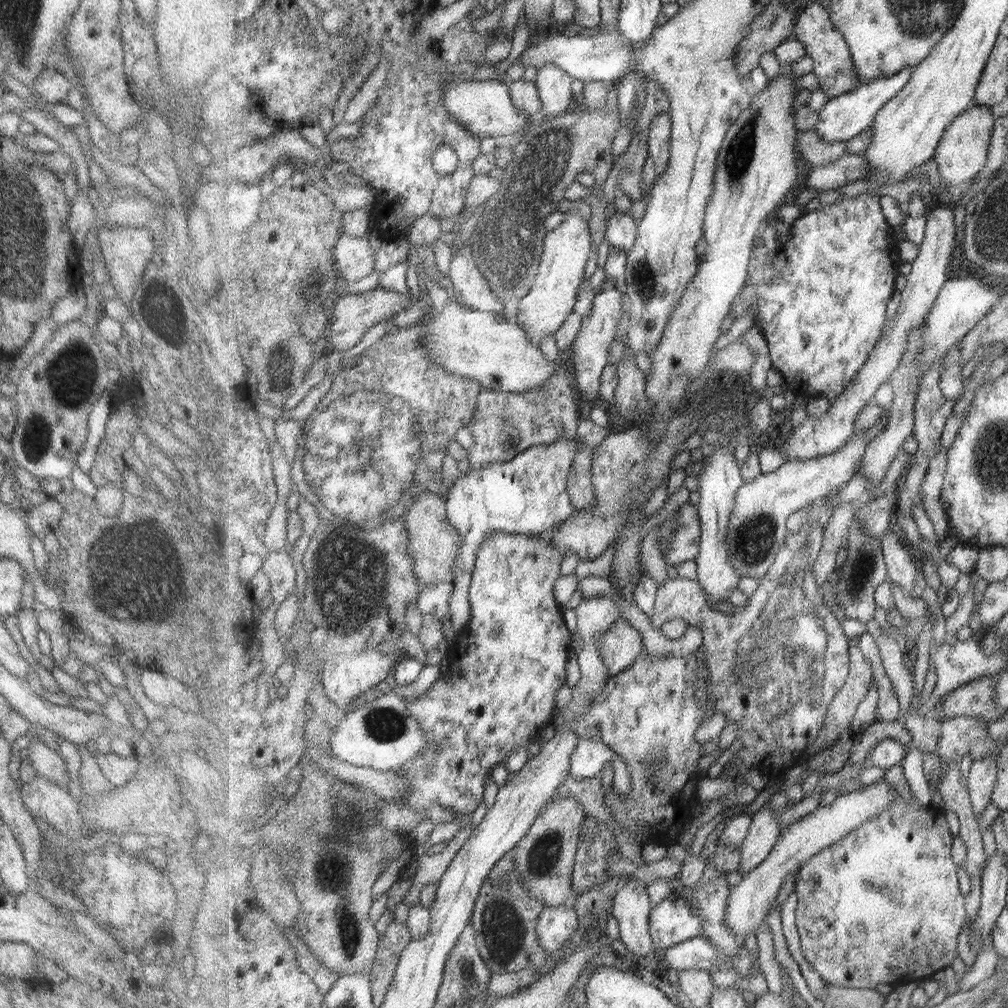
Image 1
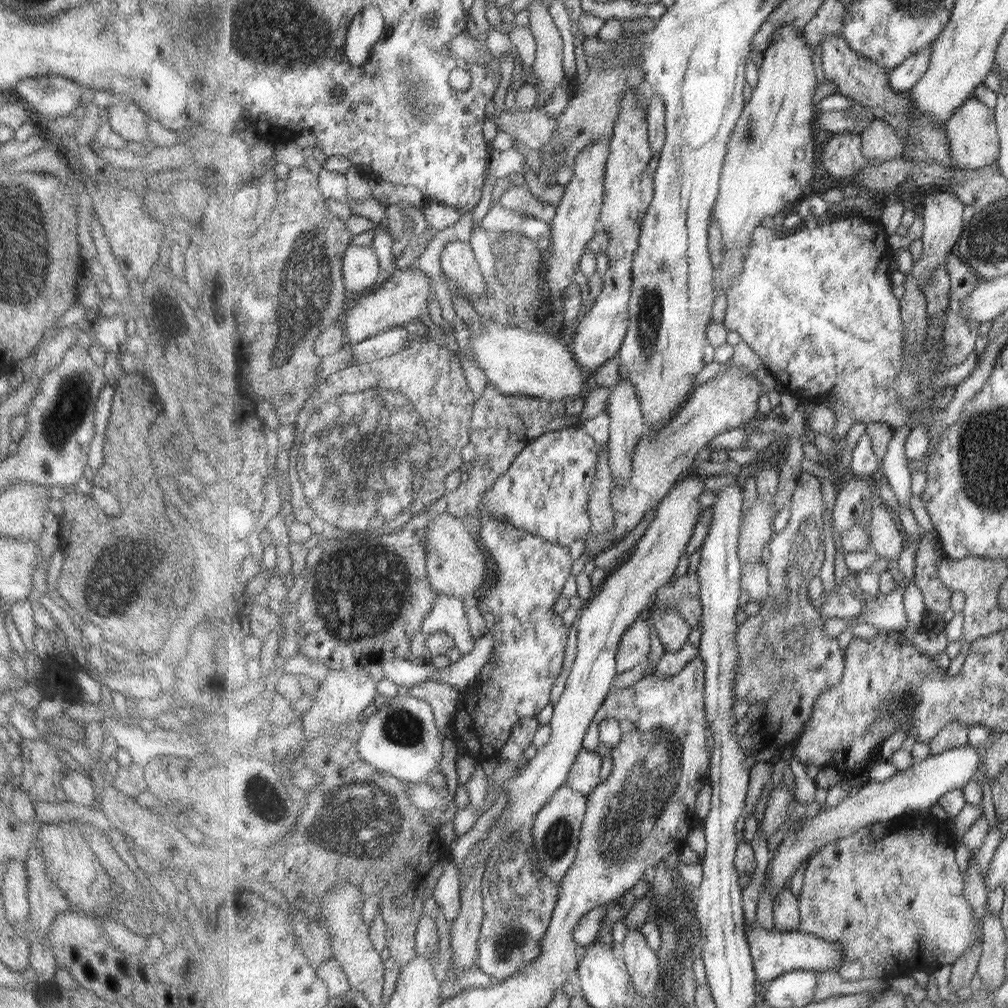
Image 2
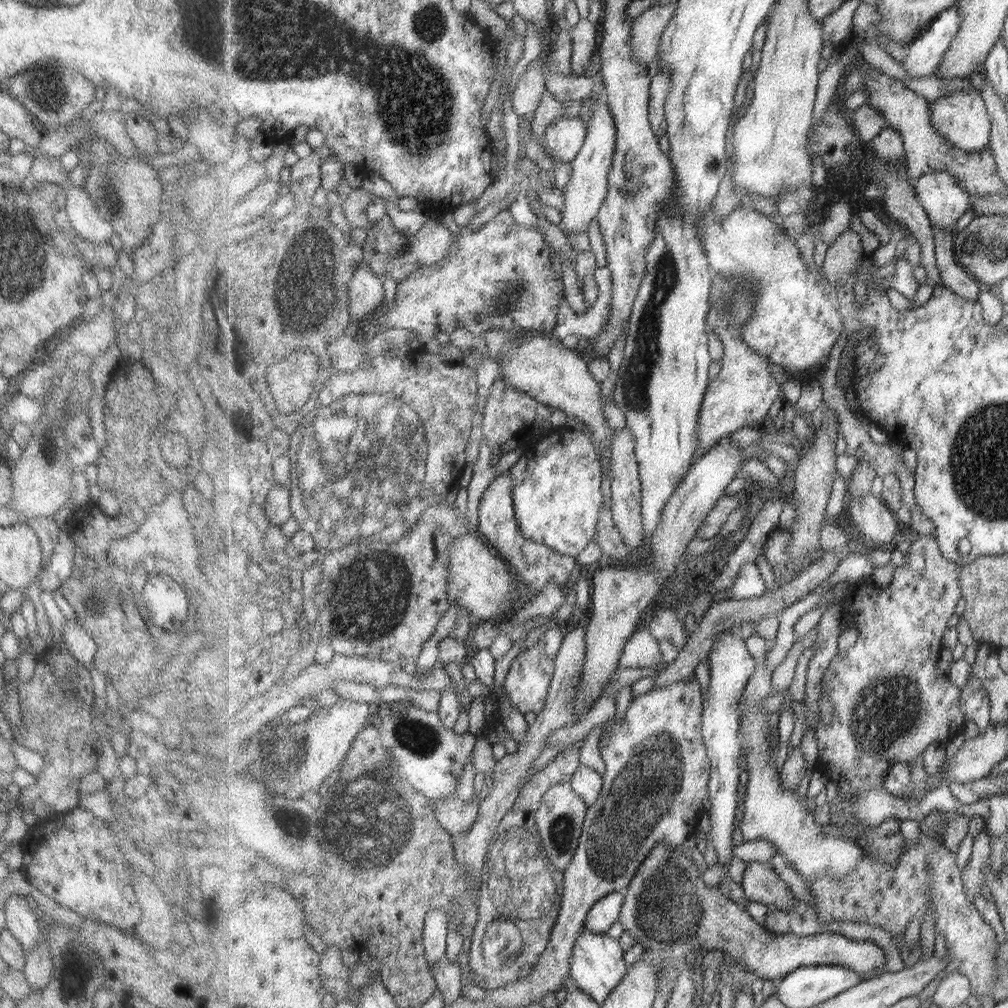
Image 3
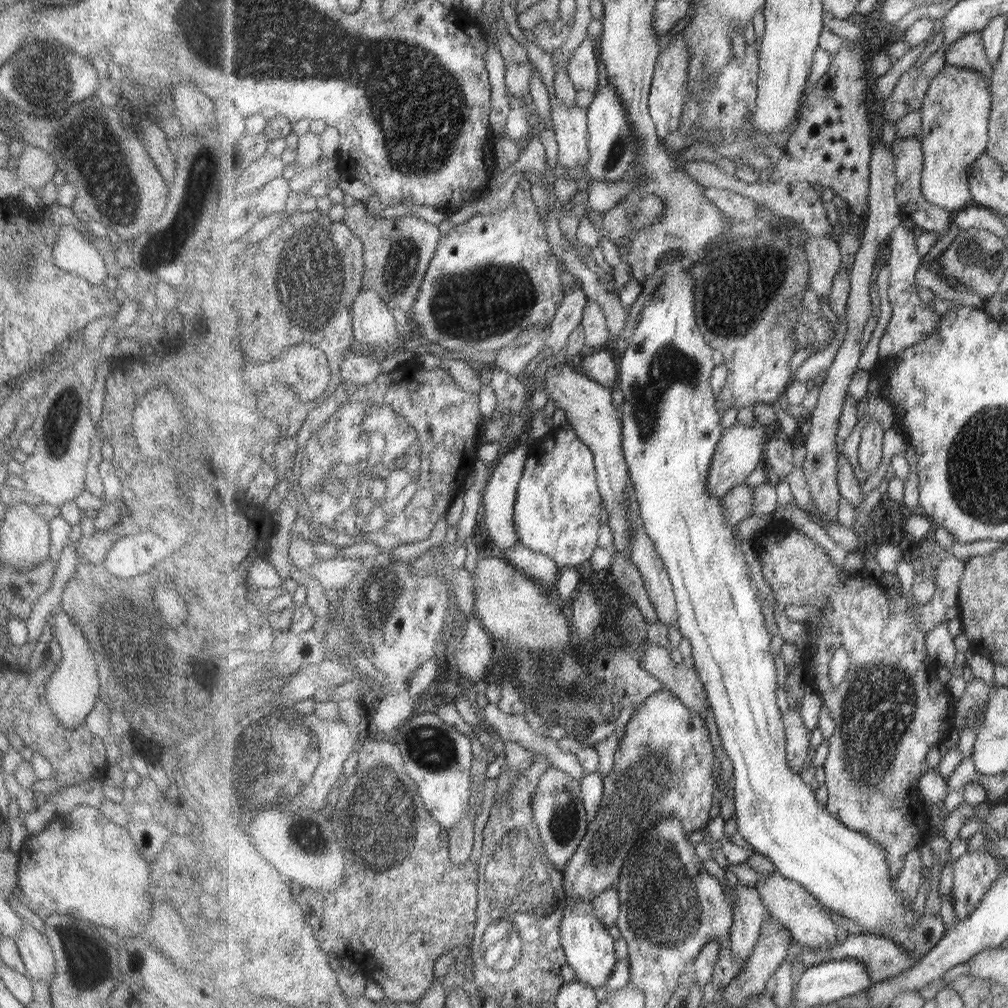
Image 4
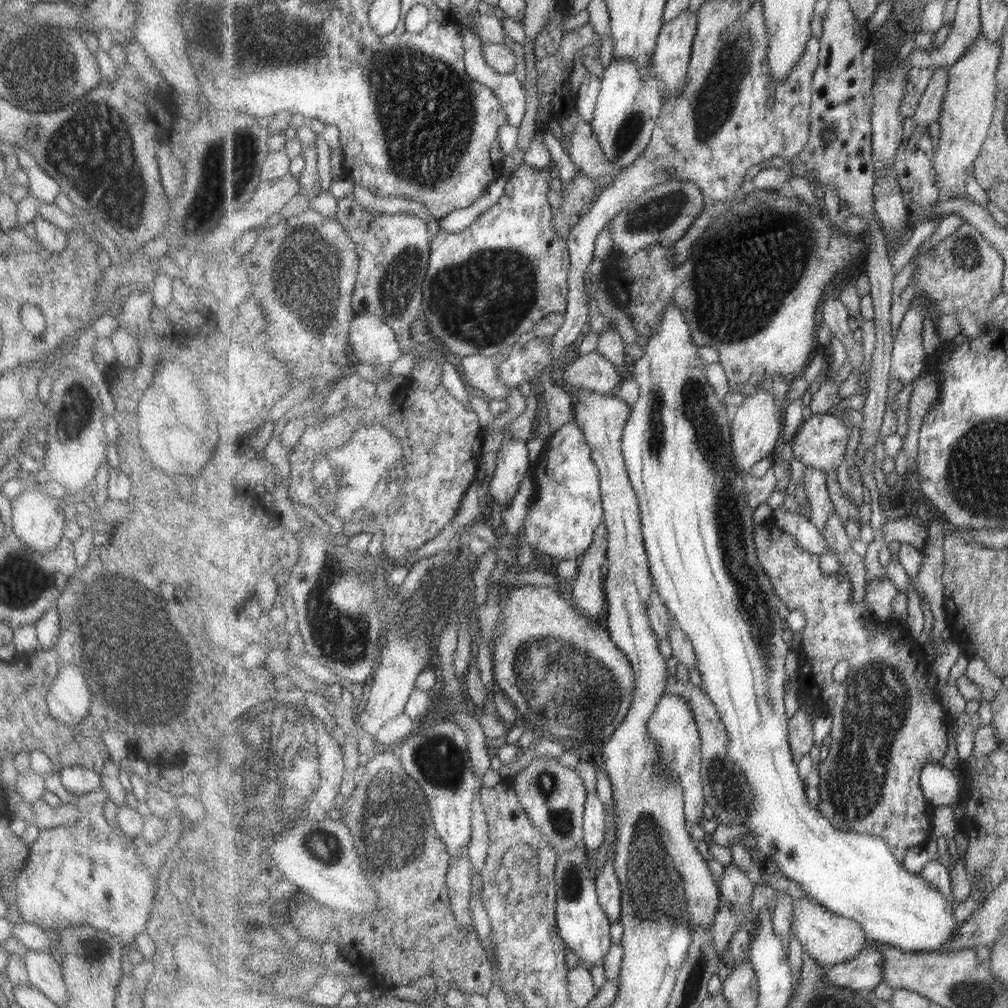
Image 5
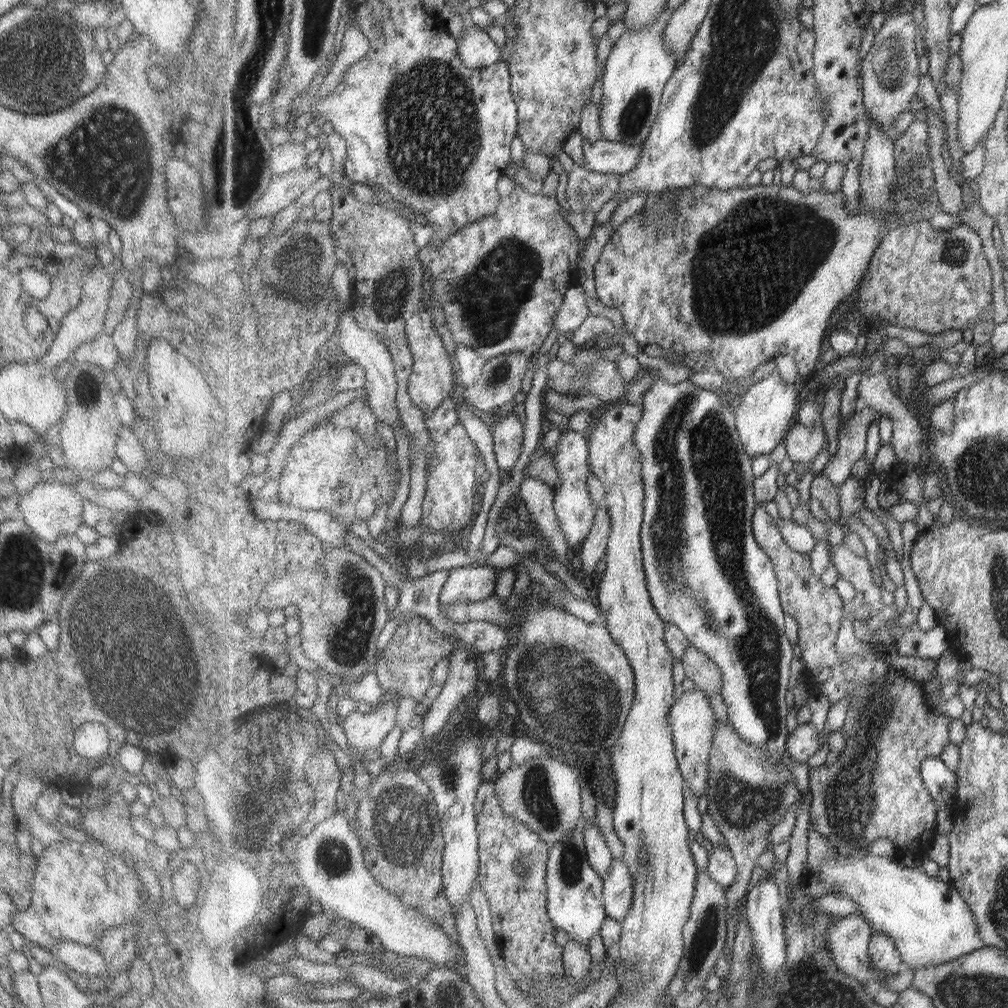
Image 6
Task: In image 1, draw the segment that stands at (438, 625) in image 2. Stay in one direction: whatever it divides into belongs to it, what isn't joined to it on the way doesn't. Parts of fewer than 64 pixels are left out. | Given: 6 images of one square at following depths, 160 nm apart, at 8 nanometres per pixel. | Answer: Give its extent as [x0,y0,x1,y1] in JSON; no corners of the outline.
[417,582,454,622]

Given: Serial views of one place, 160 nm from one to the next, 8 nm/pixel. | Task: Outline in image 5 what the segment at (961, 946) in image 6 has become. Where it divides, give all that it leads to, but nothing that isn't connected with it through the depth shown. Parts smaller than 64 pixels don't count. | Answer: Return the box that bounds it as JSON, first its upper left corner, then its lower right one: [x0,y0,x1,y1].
[622,303,964,953]

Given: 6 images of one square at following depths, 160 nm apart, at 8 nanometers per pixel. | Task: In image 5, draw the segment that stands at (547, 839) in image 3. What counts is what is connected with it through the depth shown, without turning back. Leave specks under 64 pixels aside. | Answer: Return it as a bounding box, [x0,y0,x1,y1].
[514,760,587,852]

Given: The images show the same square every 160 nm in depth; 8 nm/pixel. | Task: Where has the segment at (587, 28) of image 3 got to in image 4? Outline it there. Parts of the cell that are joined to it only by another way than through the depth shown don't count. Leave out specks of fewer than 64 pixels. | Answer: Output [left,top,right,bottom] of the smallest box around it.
[568,38,599,94]

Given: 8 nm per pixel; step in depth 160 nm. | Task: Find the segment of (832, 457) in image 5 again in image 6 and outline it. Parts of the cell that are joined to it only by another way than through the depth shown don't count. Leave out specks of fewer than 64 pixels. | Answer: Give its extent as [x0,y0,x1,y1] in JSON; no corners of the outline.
[784,422,827,465]

